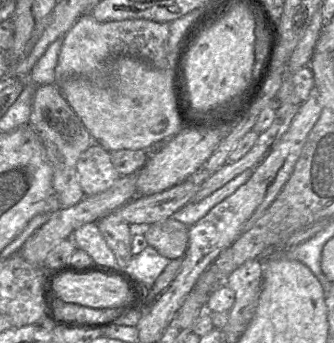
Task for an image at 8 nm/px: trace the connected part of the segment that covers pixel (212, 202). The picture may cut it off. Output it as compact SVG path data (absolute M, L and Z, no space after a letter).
M254 169L245 170L203 200L199 202L189 202L187 205L175 212L172 217L191 227L197 221L206 216L218 203L232 195L252 176L253 172Z

